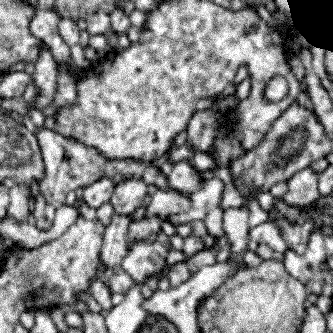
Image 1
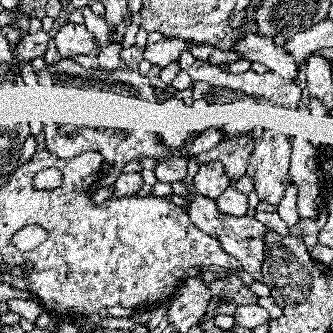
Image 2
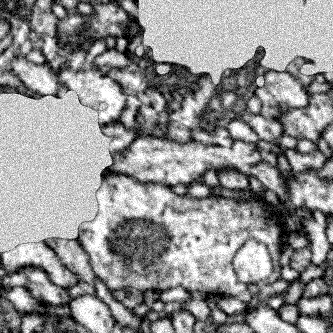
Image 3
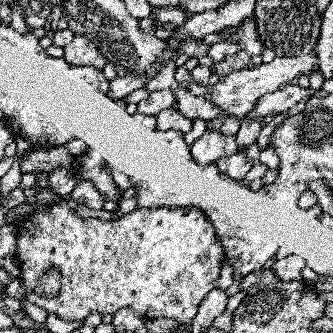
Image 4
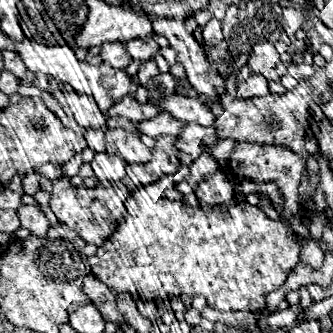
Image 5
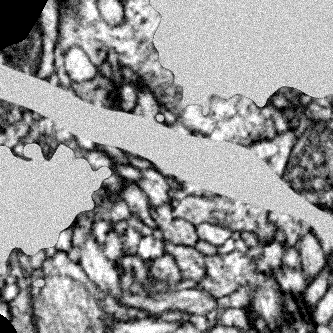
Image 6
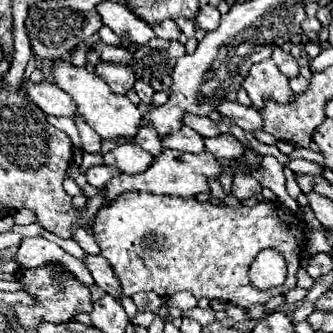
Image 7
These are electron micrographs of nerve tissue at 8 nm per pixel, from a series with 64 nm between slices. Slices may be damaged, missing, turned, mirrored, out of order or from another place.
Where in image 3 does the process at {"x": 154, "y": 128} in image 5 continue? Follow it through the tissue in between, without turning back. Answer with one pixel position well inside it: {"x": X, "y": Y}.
{"x": 180, "y": 132}

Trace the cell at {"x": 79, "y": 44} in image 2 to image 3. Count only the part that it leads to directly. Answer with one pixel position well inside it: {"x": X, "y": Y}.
{"x": 279, "y": 92}

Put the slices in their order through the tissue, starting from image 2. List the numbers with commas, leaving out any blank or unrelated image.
2, 6, 1, 5, 4, 7, 3

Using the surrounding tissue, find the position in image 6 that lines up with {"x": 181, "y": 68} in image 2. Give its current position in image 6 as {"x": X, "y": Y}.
{"x": 117, "y": 253}

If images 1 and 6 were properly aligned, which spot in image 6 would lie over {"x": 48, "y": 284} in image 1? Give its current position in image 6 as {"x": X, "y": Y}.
{"x": 265, "y": 318}

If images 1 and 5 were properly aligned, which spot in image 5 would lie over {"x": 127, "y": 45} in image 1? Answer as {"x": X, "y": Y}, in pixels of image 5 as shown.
{"x": 187, "y": 294}

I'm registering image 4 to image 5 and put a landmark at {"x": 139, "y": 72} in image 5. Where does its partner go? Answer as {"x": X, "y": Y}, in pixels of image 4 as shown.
{"x": 210, "y": 75}

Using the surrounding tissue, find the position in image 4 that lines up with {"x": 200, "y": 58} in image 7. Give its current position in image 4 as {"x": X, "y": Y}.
{"x": 144, "y": 40}

